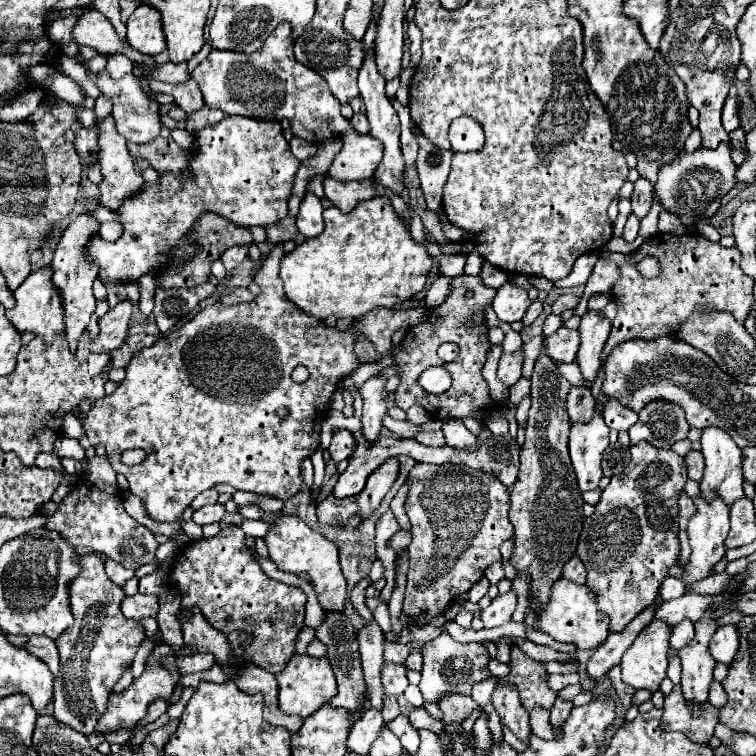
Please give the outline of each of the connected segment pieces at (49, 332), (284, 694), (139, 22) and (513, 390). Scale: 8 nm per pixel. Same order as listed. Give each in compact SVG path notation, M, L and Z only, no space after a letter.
M50 268L32 272L28 276L28 280L24 280L24 284L20 284L20 288L14 290L14 298L16 298L16 306L6 312L6 318L12 322L12 326L20 334L30 332L34 336L40 336L44 340L44 344L52 344L54 338L64 332L62 300L60 300L60 294L56 292L56 288L52 286L52 270Z
M294 654L288 666L276 676L278 680L278 704L286 714L298 714L308 718L316 710L320 710L332 696L336 696L336 678L326 658L312 658L308 654Z
M140 4L128 18L128 42L146 56L160 54L166 48L160 12L148 4Z
M522 377L514 386L509 388L509 401L518 406L520 400L530 394L531 380Z

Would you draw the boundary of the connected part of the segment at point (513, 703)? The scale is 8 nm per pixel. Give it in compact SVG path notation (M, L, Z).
M510 684L496 686L492 694L492 702L502 718L504 742L512 746L516 752L524 752L524 748L528 748L528 740L532 732L528 724L528 712L520 704L516 688Z

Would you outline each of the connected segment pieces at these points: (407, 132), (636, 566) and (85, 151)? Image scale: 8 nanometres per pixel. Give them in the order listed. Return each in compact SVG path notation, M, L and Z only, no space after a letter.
M392 102L392 106L394 106L394 110L400 118L400 148L404 152L404 162L406 162L406 166L412 166L416 162L418 142L416 142L416 136L412 132L414 124L412 124L412 118L410 118L410 110L402 108L402 104L398 104L398 102Z
M644 442L630 448L632 460L622 476L612 476L612 482L602 492L600 502L592 516L584 520L578 542L578 558L586 566L588 578L586 586L596 592L598 608L610 616L610 632L620 632L626 628L632 618L636 618L644 608L652 606L658 598L662 580L668 574L668 568L676 566L680 554L678 542L678 498L686 486L686 462L672 450L658 450L652 444Z
M80 128L76 132L76 142L74 142L74 148L80 156L80 160L84 162L84 166L90 166L96 162L96 158L90 156L90 152L98 152L98 130L92 128L92 130L86 130L86 128Z

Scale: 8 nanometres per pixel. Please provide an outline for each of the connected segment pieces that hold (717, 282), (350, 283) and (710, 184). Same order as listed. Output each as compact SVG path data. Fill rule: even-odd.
M694 232L680 238L672 234L656 234L632 254L616 254L604 248L598 252L598 256L612 260L620 272L620 278L612 286L610 294L618 312L612 320L612 330L606 340L602 358L608 358L612 348L616 348L620 342L632 338L654 340L660 334L676 332L688 318L688 312L694 312L694 308L700 310L708 304L716 310L728 310L738 322L744 322L754 306L754 280L748 278L740 268L740 250L736 246L722 248L718 242L710 242ZM646 254L658 258L660 262L660 274L656 278L646 278L636 268L636 264L646 258Z
M376 196L368 202L360 202L352 214L342 214L336 206L330 206L328 210L324 210L324 222L324 234L298 244L294 252L282 258L280 266L280 278L284 282L286 296L302 312L322 320L328 316L356 320L378 306L392 308L394 304L406 302L424 290L434 260L424 246L414 242L410 228L394 212L388 196Z
M726 142L720 144L716 150L698 148L694 154L680 154L676 160L662 166L658 172L656 194L660 206L682 218L692 216L698 220L708 220L718 212L720 200L734 188L734 174L736 164L732 162L730 146Z

